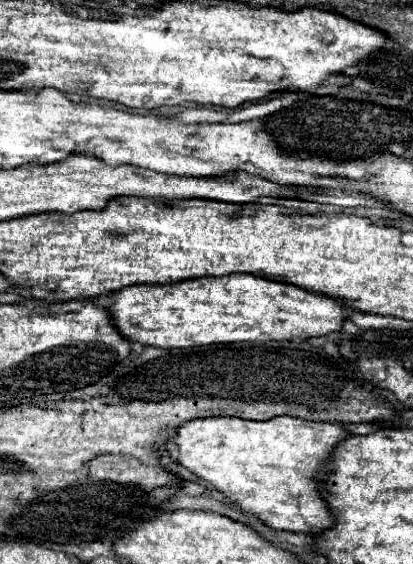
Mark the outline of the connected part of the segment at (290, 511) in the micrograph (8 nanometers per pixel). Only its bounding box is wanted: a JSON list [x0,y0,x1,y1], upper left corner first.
[173,416,349,532]

